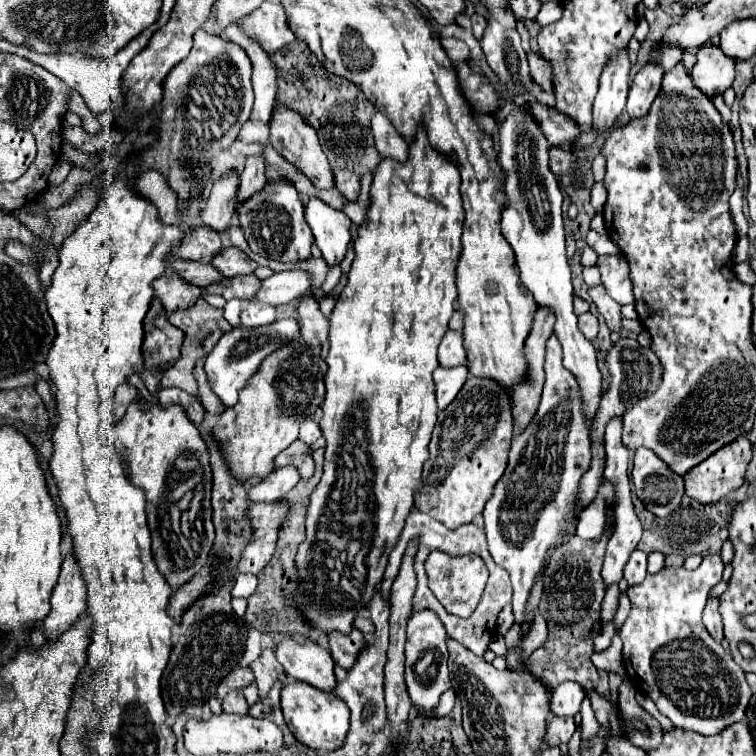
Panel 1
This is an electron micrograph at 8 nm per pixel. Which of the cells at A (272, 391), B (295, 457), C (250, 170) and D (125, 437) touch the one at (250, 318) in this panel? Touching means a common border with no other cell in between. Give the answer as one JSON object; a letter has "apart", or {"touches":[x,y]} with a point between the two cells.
{"A":"apart","B":"apart","C":"apart","D":"apart"}

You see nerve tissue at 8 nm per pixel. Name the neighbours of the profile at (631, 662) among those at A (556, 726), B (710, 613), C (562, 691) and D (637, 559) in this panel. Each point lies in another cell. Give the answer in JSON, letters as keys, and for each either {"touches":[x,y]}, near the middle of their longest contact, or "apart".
{"A":"apart","B":{"touches":[705,626]},"C":"apart","D":{"touches":[640,583]}}

